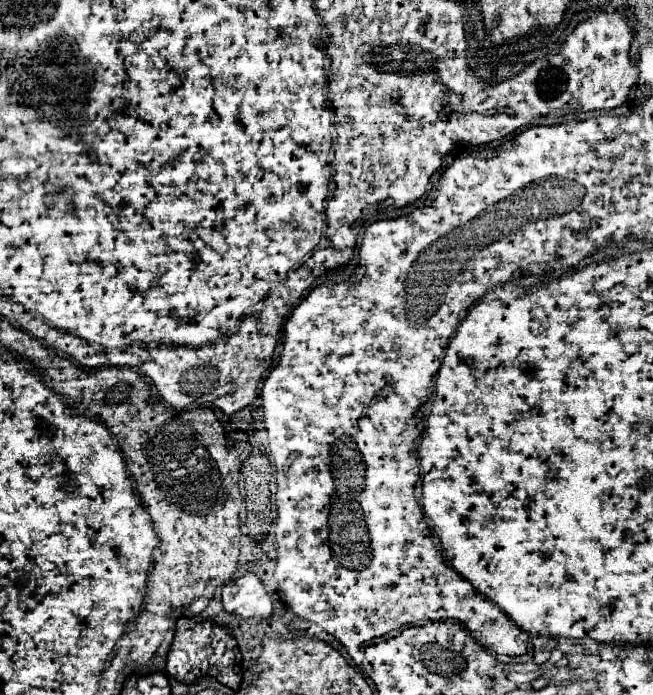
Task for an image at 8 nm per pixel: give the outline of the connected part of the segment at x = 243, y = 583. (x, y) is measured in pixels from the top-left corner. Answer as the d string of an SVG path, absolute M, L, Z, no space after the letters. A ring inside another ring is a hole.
M246 574L224 586L222 606L228 614L238 614L242 618L270 618L272 596L264 590L258 576Z

